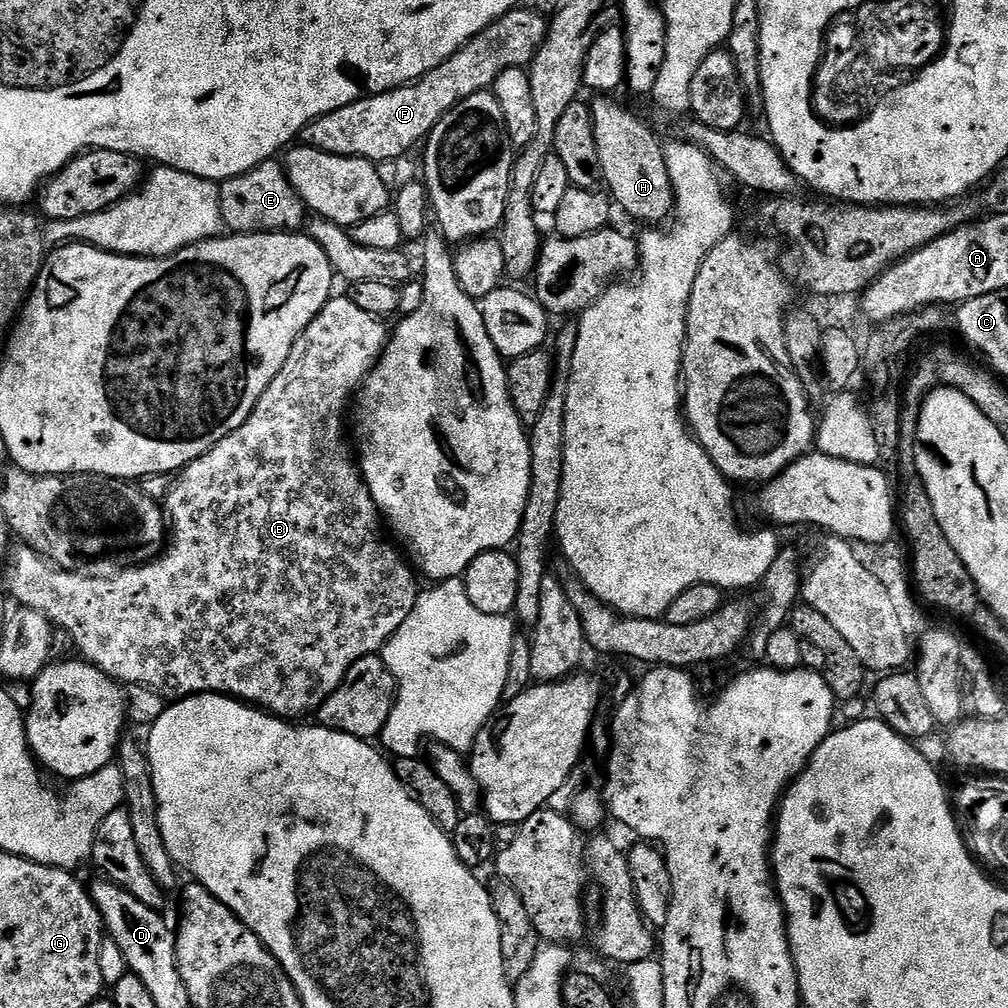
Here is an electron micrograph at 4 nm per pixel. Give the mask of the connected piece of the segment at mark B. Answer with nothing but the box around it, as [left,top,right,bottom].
[4,294,418,718]

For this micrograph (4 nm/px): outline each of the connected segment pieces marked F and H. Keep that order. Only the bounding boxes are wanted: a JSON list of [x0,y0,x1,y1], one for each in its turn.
[[302,6,549,162],[591,94,674,226]]

